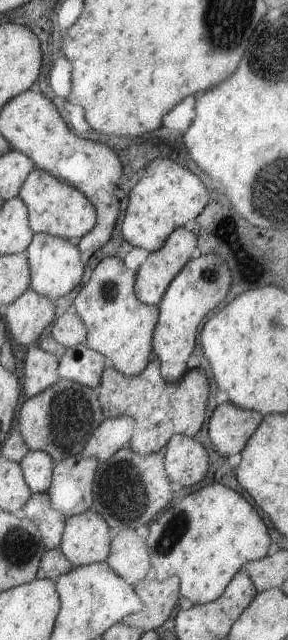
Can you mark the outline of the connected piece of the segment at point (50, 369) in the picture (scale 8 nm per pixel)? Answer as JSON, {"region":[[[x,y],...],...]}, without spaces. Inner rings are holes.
{"region":[[[33,344],[26,347],[22,387],[23,394],[32,397],[60,379],[57,372],[58,357]]]}

